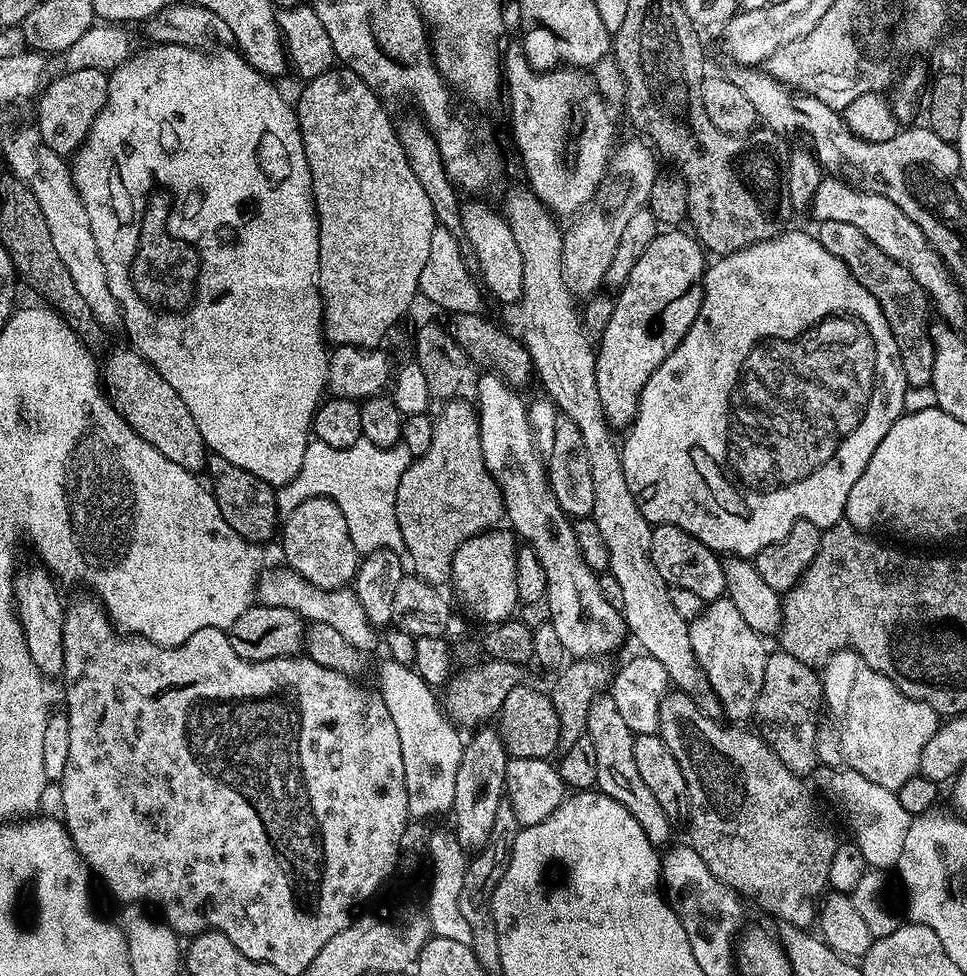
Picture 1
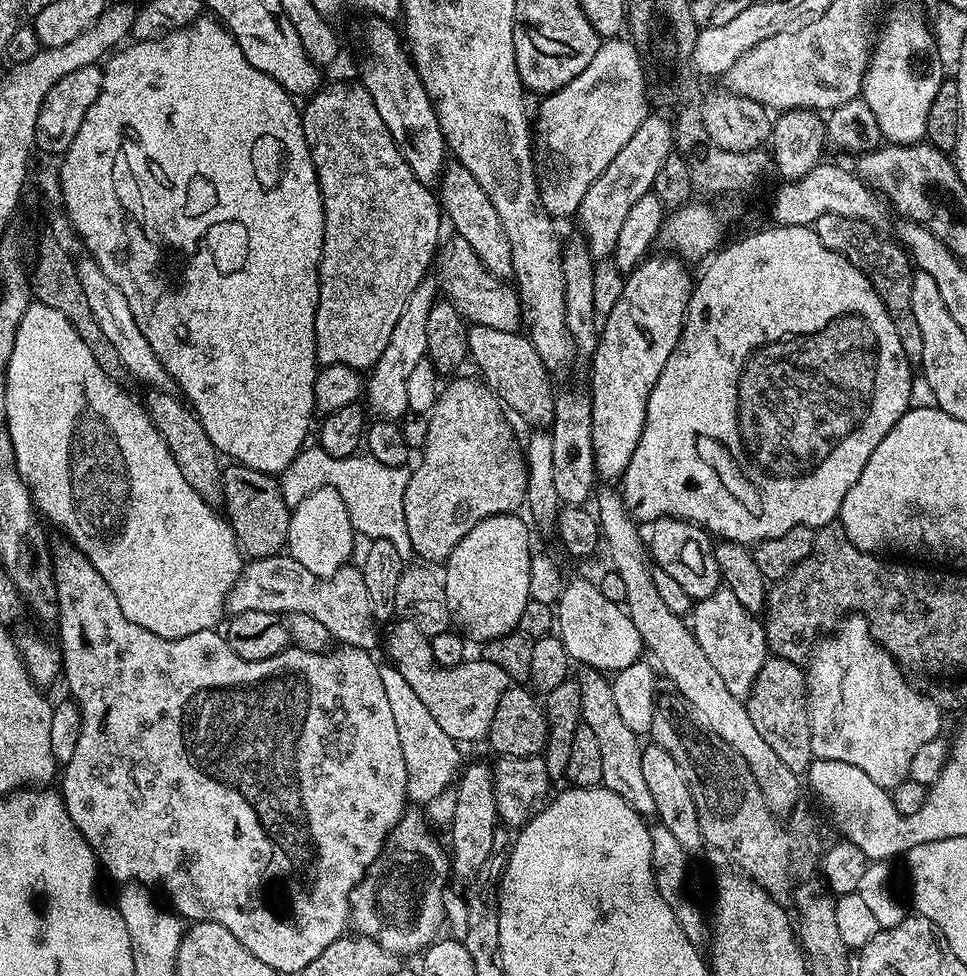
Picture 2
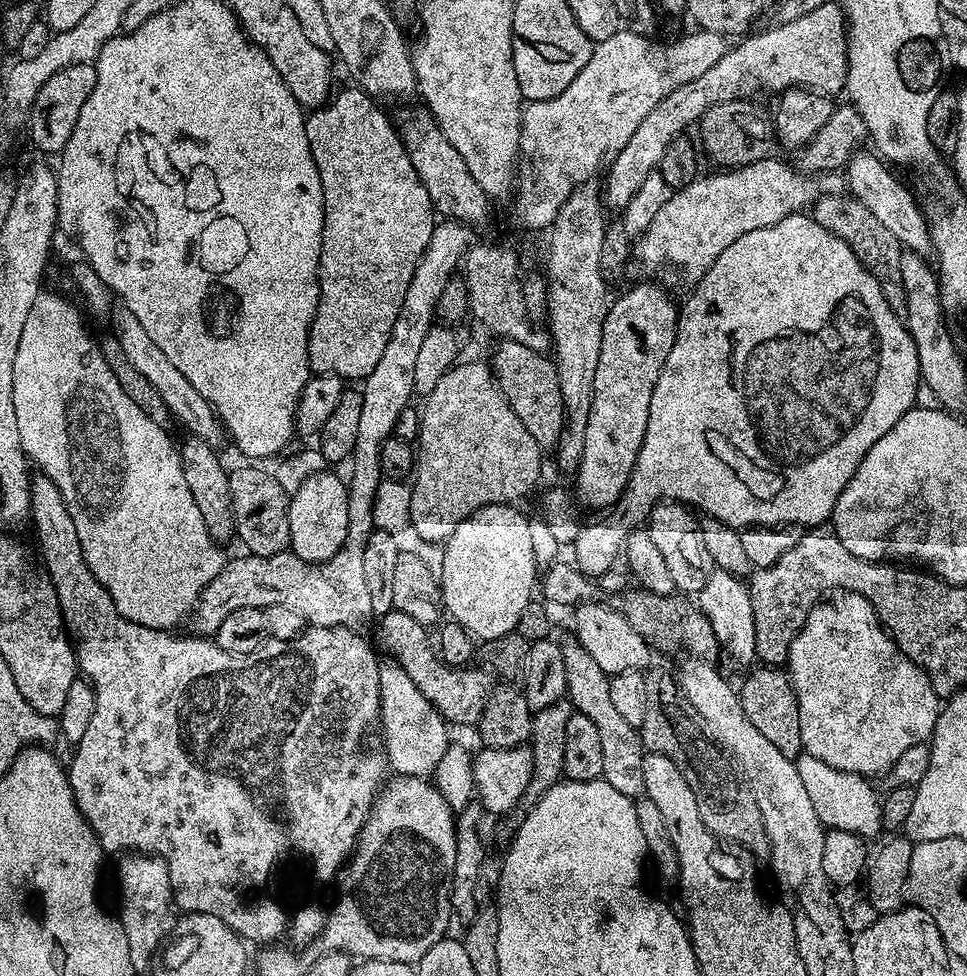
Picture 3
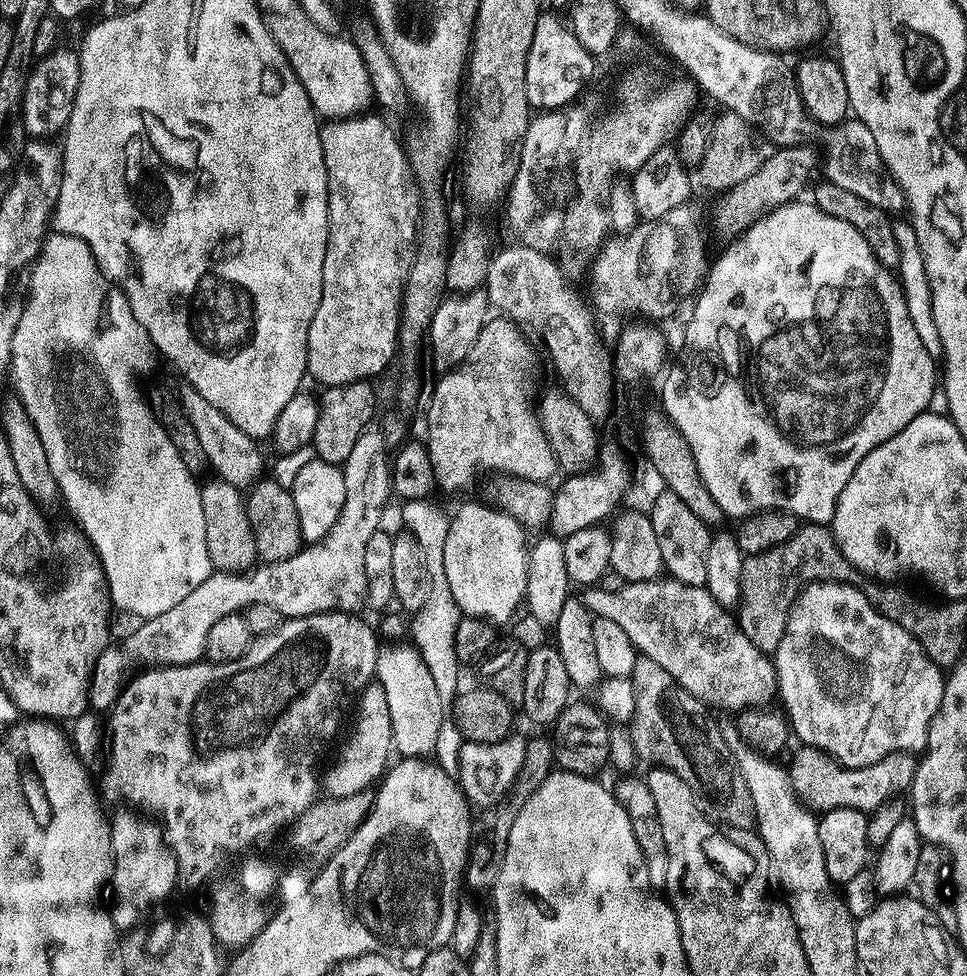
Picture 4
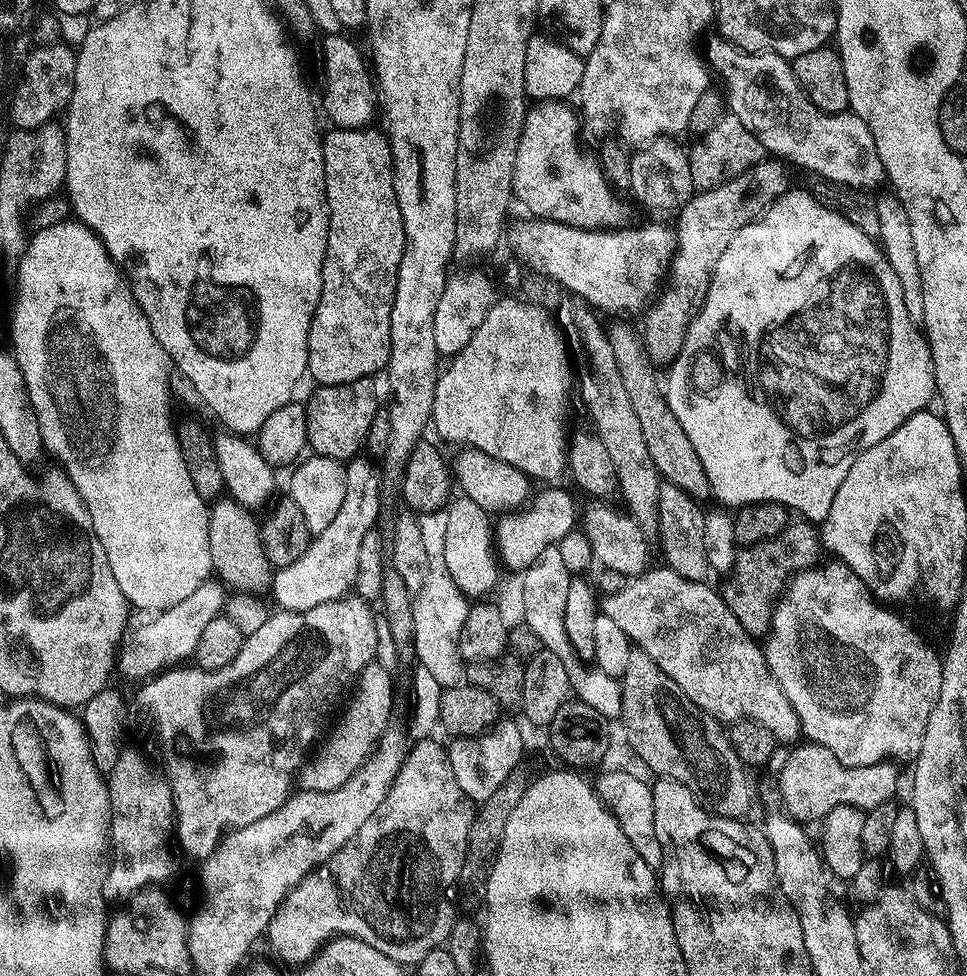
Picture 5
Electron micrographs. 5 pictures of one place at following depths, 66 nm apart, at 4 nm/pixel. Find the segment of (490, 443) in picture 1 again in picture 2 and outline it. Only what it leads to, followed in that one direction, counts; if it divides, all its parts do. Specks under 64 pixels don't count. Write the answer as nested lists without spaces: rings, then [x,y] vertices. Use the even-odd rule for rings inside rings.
[[[569,579],[560,590],[554,613],[560,641],[568,651],[569,661],[576,663],[577,660],[577,665],[596,668],[605,674],[615,674],[637,663],[643,657],[640,655],[645,655],[644,639],[638,634],[638,626],[634,626],[621,605],[603,596],[593,581],[591,584],[588,580]]]

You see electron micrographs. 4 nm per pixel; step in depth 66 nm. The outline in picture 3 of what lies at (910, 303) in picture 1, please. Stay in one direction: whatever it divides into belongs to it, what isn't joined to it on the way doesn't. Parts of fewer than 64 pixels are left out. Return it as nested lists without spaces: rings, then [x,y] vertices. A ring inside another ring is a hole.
[[[824,192],[810,209],[810,214],[826,230],[830,230],[838,238],[842,238],[852,250],[857,258],[874,274],[876,281],[882,286],[882,294],[886,302],[896,311],[897,316],[907,317],[906,310],[906,290],[902,286],[902,249],[898,238],[862,206],[856,197],[851,194],[841,194],[840,192]]]

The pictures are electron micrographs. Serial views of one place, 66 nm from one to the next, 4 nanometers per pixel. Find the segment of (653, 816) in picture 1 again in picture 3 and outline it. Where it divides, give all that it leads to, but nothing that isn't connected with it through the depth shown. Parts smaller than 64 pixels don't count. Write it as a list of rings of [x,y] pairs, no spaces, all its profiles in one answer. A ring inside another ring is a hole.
[[[569,638],[560,644],[562,658],[566,658],[566,696],[575,711],[586,714],[590,722],[594,722],[599,736],[602,738],[602,770],[603,780],[618,794],[626,794],[633,798],[644,796],[644,779],[642,778],[642,758],[646,755],[646,749],[640,740],[639,731],[625,722],[622,714],[614,707],[614,701],[610,699],[611,679],[607,672],[590,658],[580,641]]]

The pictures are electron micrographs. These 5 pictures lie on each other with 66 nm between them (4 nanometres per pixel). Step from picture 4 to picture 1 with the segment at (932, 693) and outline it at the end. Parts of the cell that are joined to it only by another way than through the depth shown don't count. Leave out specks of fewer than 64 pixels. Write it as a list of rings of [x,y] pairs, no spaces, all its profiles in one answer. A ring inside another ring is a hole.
[[[841,650],[828,659],[822,668],[824,703],[826,720],[832,725],[819,733],[816,742],[816,754],[828,766],[843,766],[858,770],[870,782],[883,788],[897,789],[906,782],[906,778],[917,775],[920,759],[926,742],[930,742],[938,727],[938,714],[925,700],[912,700],[904,696],[890,678],[883,676],[863,660],[855,650]]]

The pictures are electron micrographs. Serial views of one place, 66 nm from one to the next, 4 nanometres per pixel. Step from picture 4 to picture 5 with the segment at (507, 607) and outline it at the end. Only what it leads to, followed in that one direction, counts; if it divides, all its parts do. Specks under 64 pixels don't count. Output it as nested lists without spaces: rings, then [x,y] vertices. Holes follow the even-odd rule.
[[[463,495],[455,497],[446,509],[448,510],[448,519],[444,539],[444,557],[450,576],[454,578],[458,588],[467,597],[483,597],[480,595],[495,584],[496,564],[498,568],[492,547],[494,530],[491,515]]]

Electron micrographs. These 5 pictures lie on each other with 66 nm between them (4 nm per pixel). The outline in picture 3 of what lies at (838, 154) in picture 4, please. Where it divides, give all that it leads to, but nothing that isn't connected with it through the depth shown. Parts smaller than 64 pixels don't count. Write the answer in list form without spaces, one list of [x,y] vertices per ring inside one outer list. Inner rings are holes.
[[[857,150],[848,159],[847,189],[858,202],[862,202],[862,206],[866,206],[866,210],[870,210],[870,214],[874,214],[874,218],[878,218],[878,222],[882,222],[882,226],[886,226],[886,230],[890,230],[890,234],[894,234],[894,238],[898,238],[901,249],[925,258],[931,257],[933,250],[928,220],[924,217],[924,209],[917,197],[916,200],[912,197],[911,190],[892,174],[893,169],[875,151],[864,151]]]

